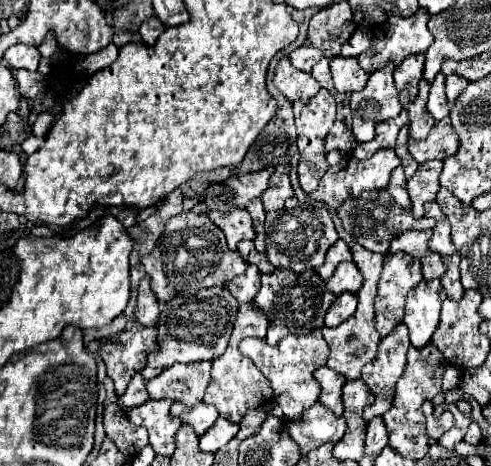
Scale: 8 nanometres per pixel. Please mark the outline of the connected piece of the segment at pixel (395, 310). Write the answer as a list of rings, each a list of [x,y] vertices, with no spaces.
[[[387,253],[375,297],[375,329],[387,337],[403,319],[405,297],[423,279],[421,261],[407,253]]]

